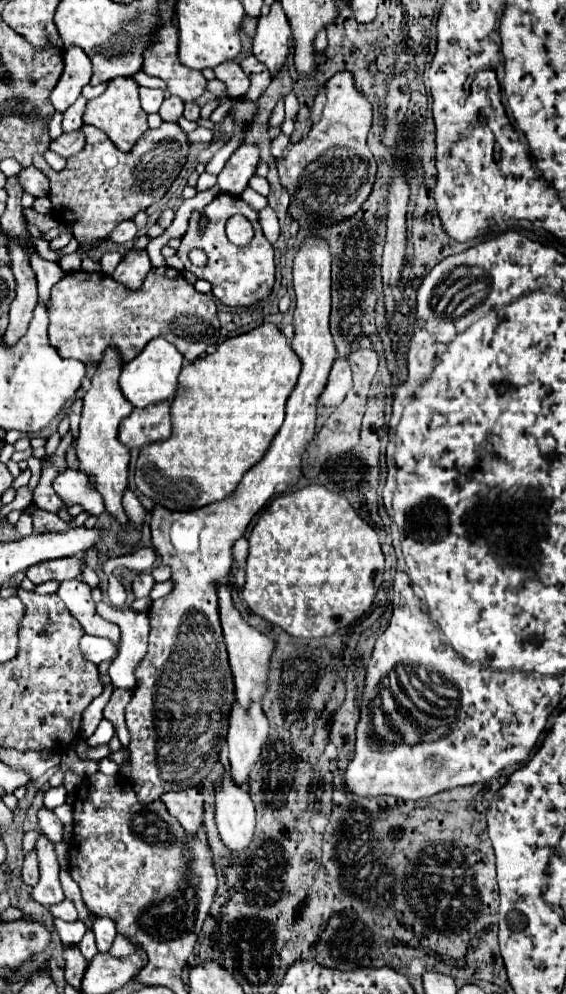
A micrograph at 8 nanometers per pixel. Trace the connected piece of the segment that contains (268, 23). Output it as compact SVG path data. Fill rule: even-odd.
M273 3L269 15L259 17L257 33L253 39L253 55L267 65L267 69L271 71L271 77L279 77L281 67L289 57L290 37L291 29L289 29L287 17L281 5Z

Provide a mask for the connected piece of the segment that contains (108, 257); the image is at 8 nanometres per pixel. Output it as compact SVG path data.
M109 252L106 253L100 260L103 272L106 275L110 275L117 263L119 264L121 261L122 256L118 252Z

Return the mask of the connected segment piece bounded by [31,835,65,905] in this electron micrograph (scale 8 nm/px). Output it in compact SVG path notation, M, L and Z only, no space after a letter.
M41 835L37 839L35 849L37 849L37 855L39 855L41 879L33 887L31 897L37 903L43 903L43 905L57 905L65 899L65 895L63 895L63 889L59 885L59 865L57 865L57 857L55 857L55 847L49 839L45 839Z

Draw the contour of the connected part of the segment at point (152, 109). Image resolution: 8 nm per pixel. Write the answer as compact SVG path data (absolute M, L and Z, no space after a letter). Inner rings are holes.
M141 87L139 93L141 93L141 107L145 109L145 113L157 113L163 103L163 91Z

